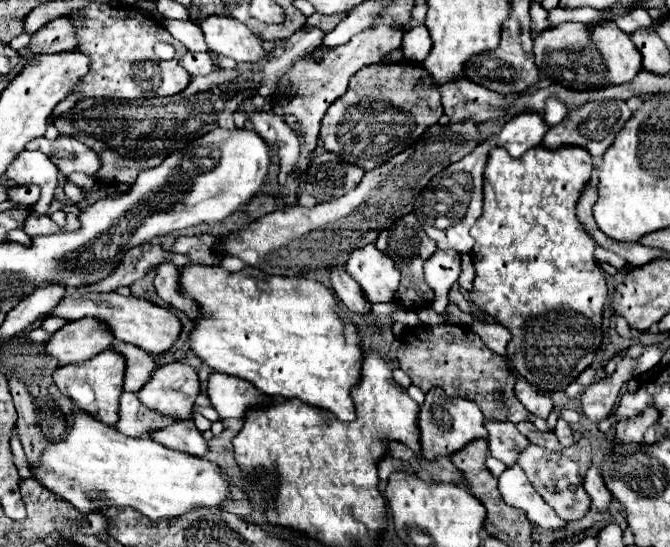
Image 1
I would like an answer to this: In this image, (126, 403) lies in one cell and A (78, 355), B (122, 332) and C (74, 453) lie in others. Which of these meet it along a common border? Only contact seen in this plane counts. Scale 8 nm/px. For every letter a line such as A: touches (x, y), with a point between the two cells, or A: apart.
A: apart
B: apart
C: touches (128, 435)

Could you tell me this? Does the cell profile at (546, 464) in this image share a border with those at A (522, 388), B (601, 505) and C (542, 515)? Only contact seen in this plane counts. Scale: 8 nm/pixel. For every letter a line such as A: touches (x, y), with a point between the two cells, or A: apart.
A: apart
B: touches (586, 491)
C: touches (539, 493)

